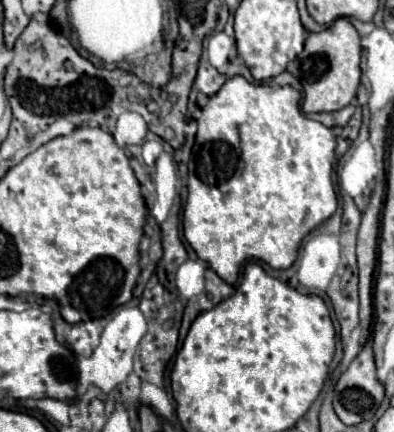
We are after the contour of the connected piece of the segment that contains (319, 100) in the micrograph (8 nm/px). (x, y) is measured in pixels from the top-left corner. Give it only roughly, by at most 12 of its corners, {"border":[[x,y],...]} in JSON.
{"border":[[348,19],[310,33],[300,55],[302,111],[338,111],[360,85]]}

